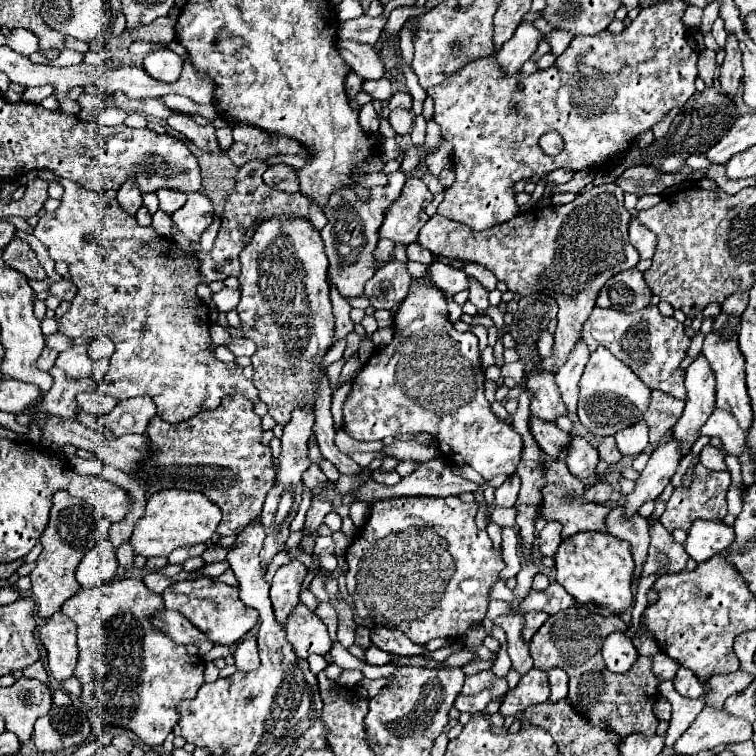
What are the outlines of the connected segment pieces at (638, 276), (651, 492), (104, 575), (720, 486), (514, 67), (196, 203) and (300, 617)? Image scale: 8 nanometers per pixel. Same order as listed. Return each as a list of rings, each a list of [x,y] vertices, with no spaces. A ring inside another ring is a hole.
[[[628,269],[606,281],[596,305],[630,313],[644,309],[650,303],[650,297],[652,291],[644,281],[644,273],[638,269]]]
[[[670,437],[668,441],[660,443],[652,451],[650,461],[648,461],[646,469],[640,473],[634,491],[630,495],[626,495],[626,499],[622,503],[624,519],[636,515],[638,509],[646,501],[654,501],[658,495],[662,495],[664,487],[670,483],[670,477],[678,469],[678,459],[682,457],[678,447],[680,447],[680,443],[674,437]]]
[[[102,539],[82,557],[76,571],[76,579],[82,589],[90,589],[100,583],[112,581],[116,577],[116,569],[118,569],[116,549],[110,543],[110,539]],[[110,569],[114,569],[114,575],[110,573]]]
[[[696,465],[696,475],[690,487],[678,487],[674,489],[670,501],[666,503],[666,511],[660,517],[660,523],[664,525],[666,531],[674,529],[684,529],[688,531],[690,525],[696,519],[706,519],[706,521],[722,521],[726,517],[726,491],[730,487],[730,471],[710,471],[704,465]]]
[[[520,23],[514,37],[496,53],[496,61],[508,75],[514,75],[534,55],[540,39],[542,33],[534,27],[534,23]]]
[[[188,193],[188,201],[172,215],[172,223],[182,231],[192,243],[198,243],[200,235],[212,223],[214,207],[212,201],[202,193]]]
[[[298,603],[290,611],[286,625],[286,639],[296,651],[296,655],[302,659],[306,659],[312,653],[322,655],[330,649],[330,637],[326,625],[304,603]]]

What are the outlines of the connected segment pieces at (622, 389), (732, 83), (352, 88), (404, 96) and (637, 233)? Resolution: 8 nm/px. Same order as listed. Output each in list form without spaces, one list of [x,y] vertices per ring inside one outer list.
[[[598,347],[590,353],[586,369],[580,377],[580,399],[578,399],[578,419],[594,435],[606,437],[614,435],[620,429],[640,421],[650,405],[650,389],[642,385],[638,375],[618,361],[608,349]]]
[[[734,35],[727,36],[724,49],[726,49],[726,59],[720,67],[718,81],[720,81],[722,93],[728,99],[734,99],[738,95],[738,89],[740,89],[740,83],[742,83],[742,55],[740,55],[738,41]]]
[[[354,71],[346,77],[346,93],[350,99],[356,99],[356,95],[362,91],[362,83],[364,83],[364,79],[358,77]]]
[[[396,93],[396,95],[392,95],[388,105],[390,105],[390,109],[396,109],[396,107],[412,109],[412,97],[408,93]]]
[[[636,217],[630,219],[630,243],[640,253],[640,259],[650,259],[656,249],[656,237],[650,229],[646,229]]]

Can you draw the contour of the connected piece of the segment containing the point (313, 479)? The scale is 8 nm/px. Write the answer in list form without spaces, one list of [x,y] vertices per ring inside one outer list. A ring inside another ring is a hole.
[[[310,465],[308,471],[302,475],[302,483],[304,483],[308,489],[314,489],[314,487],[320,485],[324,479],[326,479],[326,475],[322,473],[322,469],[320,469],[318,465]]]

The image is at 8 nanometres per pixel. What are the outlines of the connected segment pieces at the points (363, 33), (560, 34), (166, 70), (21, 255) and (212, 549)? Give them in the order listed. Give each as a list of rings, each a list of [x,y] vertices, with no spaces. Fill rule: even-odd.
[[[362,15],[352,21],[344,21],[338,25],[338,37],[340,39],[356,39],[358,43],[370,43],[374,45],[380,39],[380,33],[386,25],[388,17],[368,17]]]
[[[552,31],[552,33],[548,35],[548,41],[550,41],[550,45],[552,45],[552,53],[554,53],[554,55],[560,55],[560,53],[568,47],[568,43],[570,43],[572,37],[574,37],[574,35],[572,35],[572,33],[566,33],[566,31]]]
[[[158,49],[144,59],[144,71],[156,81],[174,83],[182,71],[182,59],[170,49]]]
[[[14,237],[10,241],[10,245],[4,249],[2,259],[8,267],[18,269],[20,273],[26,273],[26,277],[30,277],[30,279],[36,279],[36,281],[46,279],[46,271],[38,263],[34,251],[30,249],[30,245],[26,245],[26,241],[22,241],[18,237]]]
[[[210,545],[210,547],[202,553],[202,559],[204,559],[206,563],[224,561],[224,559],[226,559],[226,553],[228,553],[228,549],[226,549],[226,547],[220,547],[220,545]]]

